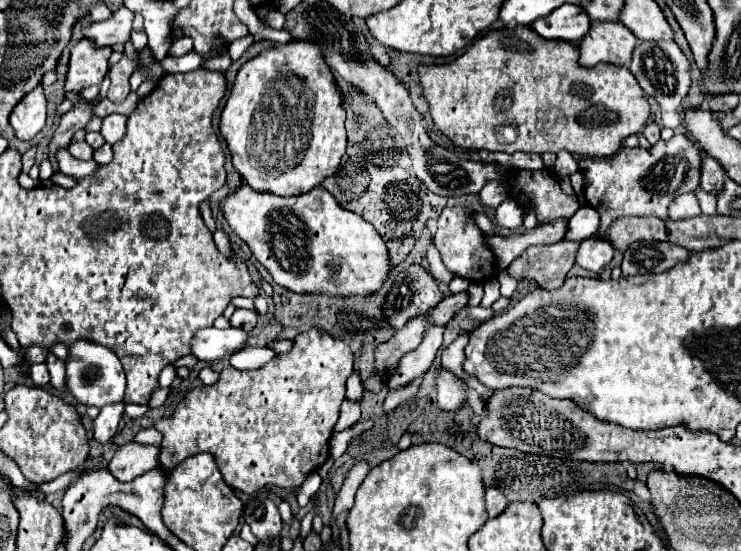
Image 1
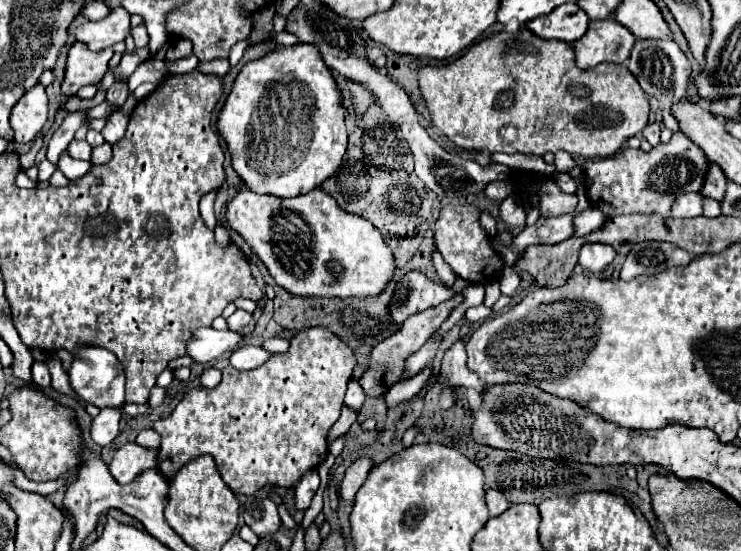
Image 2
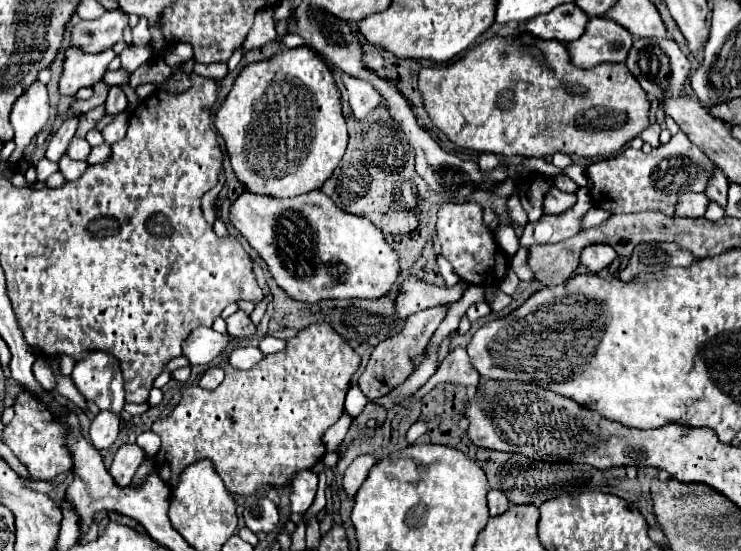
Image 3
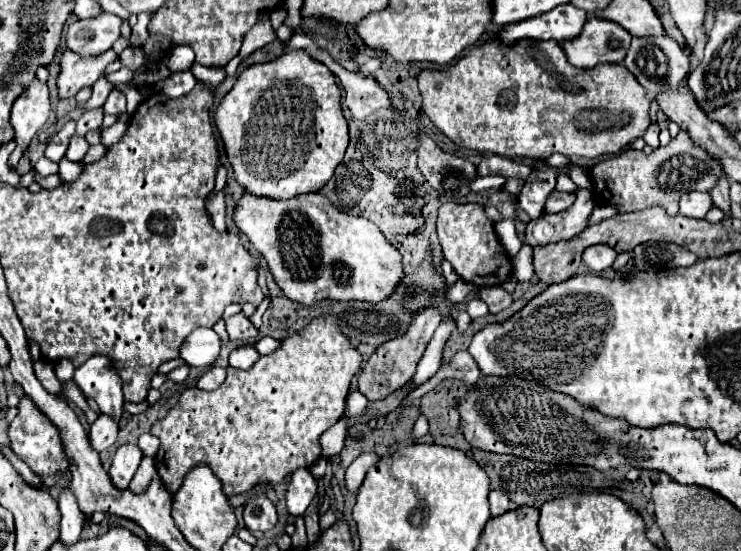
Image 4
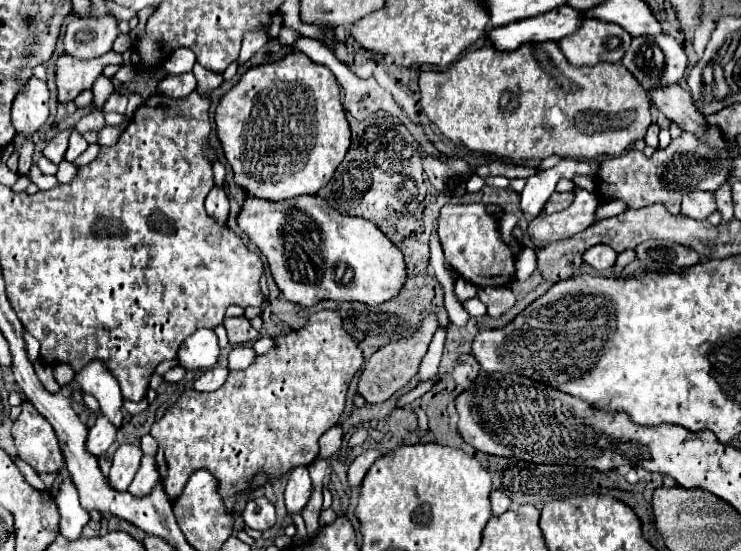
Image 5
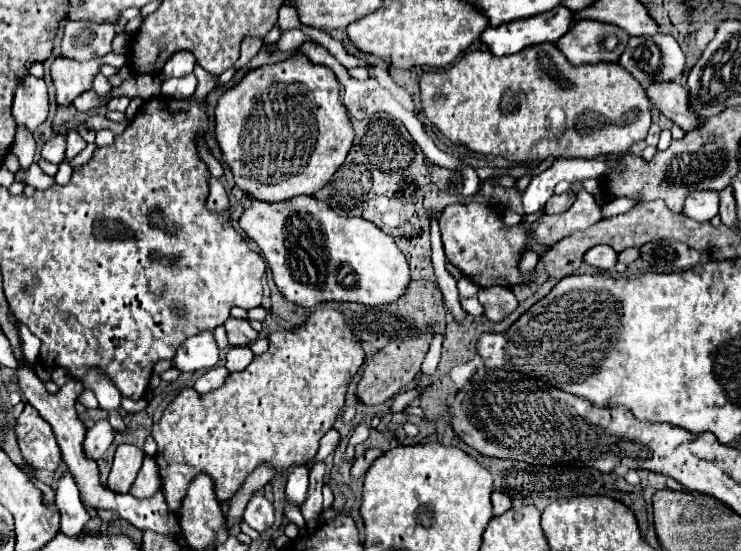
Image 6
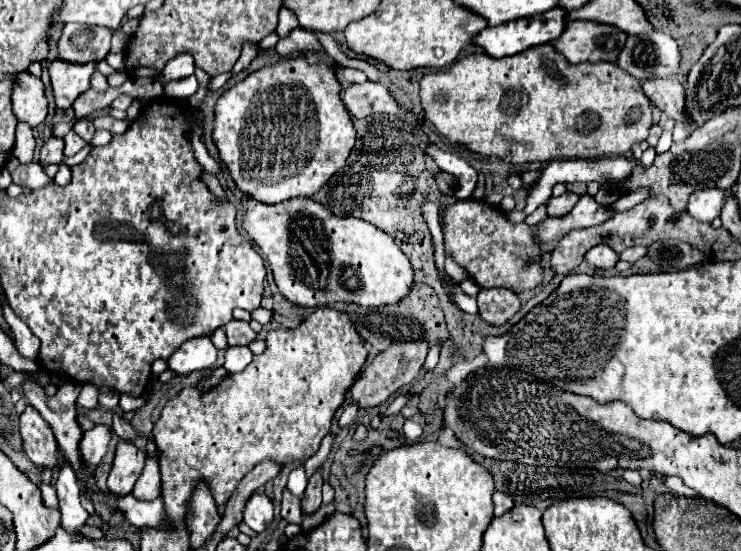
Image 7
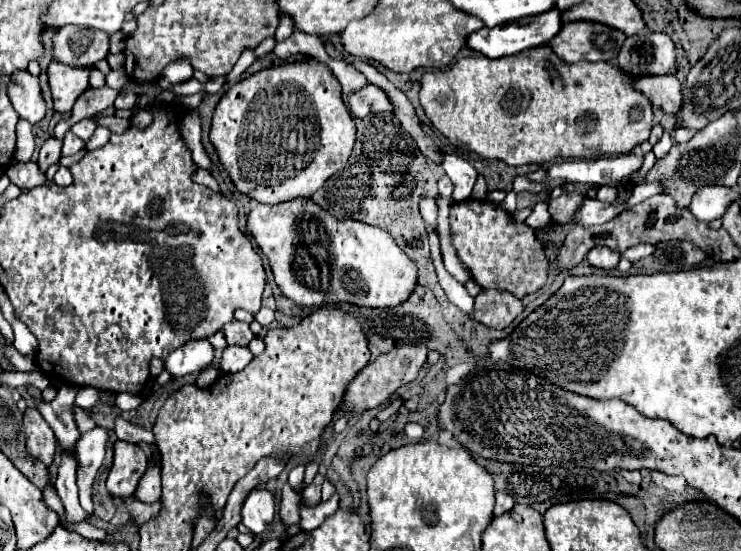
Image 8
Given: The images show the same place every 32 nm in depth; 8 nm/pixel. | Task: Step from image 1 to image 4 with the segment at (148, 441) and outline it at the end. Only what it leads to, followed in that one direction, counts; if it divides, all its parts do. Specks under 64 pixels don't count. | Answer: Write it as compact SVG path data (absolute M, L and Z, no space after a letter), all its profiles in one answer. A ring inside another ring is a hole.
M142 434L142 436L138 438L140 450L144 452L144 456L150 456L150 458L154 458L154 454L156 454L156 450L158 450L158 444L160 444L160 440L158 440L156 436L152 436L152 434Z

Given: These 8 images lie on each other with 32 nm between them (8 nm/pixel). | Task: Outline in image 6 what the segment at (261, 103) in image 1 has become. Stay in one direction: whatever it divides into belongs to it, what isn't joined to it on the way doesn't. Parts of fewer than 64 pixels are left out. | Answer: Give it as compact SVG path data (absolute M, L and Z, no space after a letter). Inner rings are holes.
M296 54L284 62L276 62L276 64L270 64L270 66L262 66L262 68L256 68L252 72L248 72L236 86L228 88L218 104L216 104L216 128L214 128L214 136L216 136L216 142L222 150L222 158L224 162L230 166L232 174L234 174L234 182L240 190L244 190L246 194L250 194L252 198L256 200L262 200L262 202L282 202L282 200L290 200L294 196L314 196L322 186L326 186L326 182L332 178L332 174L344 164L350 148L352 148L352 142L354 142L354 128L350 124L350 118L348 118L348 112L340 100L340 84L336 80L336 74L324 66L324 64L312 64L304 54Z

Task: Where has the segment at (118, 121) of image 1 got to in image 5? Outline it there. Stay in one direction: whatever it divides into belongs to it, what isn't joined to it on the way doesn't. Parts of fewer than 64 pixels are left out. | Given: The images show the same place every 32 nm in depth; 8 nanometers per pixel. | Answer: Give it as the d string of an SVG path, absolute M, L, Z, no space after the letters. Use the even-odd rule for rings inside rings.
M122 122L120 126L106 126L104 130L100 130L98 132L98 144L100 146L112 146L112 144L116 144L116 140L122 134L124 126L126 126L126 122Z

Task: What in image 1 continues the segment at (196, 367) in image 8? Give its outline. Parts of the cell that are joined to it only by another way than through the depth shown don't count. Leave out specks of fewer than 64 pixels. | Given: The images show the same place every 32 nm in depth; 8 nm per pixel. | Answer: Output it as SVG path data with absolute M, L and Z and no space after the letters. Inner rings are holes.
M200 328L192 338L192 356L202 362L214 362L226 354L234 354L244 346L248 332L238 328Z

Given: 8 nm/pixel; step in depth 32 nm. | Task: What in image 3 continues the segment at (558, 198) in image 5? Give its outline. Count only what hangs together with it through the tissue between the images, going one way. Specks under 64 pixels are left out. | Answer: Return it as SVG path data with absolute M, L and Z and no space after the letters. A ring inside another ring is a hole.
M556 186L546 194L544 200L544 214L560 214L566 212L568 208L572 208L576 204L576 194L566 194L560 192Z

